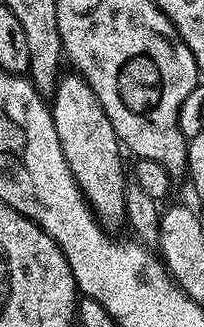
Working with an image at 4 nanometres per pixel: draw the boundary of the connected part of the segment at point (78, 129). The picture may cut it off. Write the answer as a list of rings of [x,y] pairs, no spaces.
[[[65,72],[57,79],[57,88],[51,95],[51,109],[63,156],[67,156],[67,168],[71,168],[71,176],[75,176],[75,184],[97,215],[97,221],[106,228],[122,225],[125,222],[127,185],[121,164],[123,147],[115,128],[111,128],[111,120],[107,120],[107,112],[103,112],[103,104],[99,104],[95,92],[91,92],[87,80],[83,80],[80,74]]]

